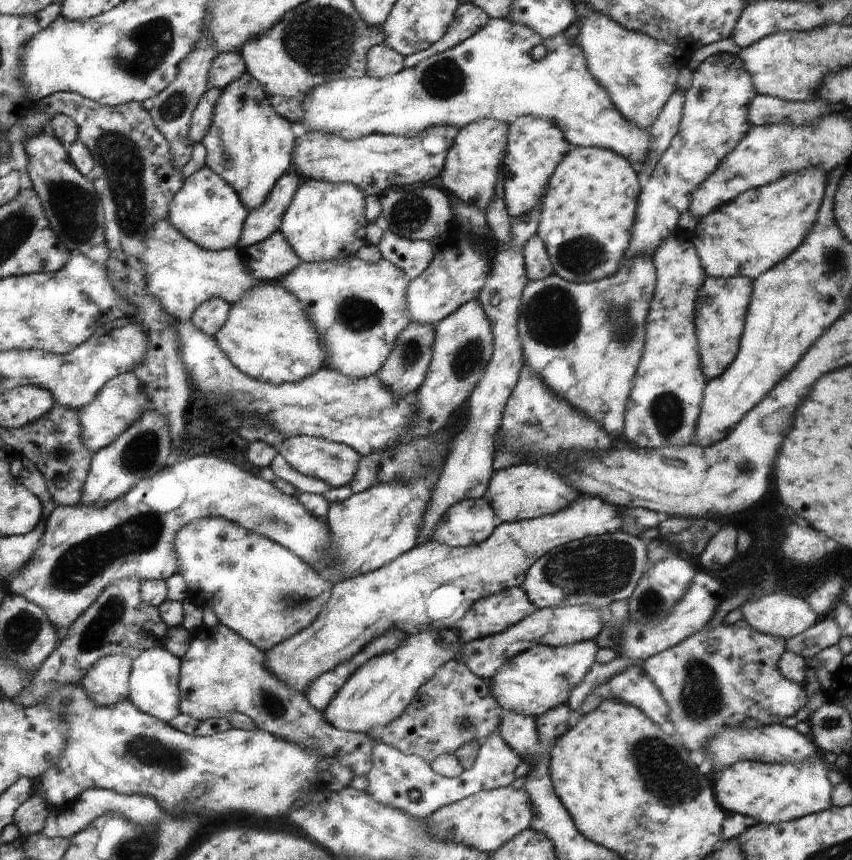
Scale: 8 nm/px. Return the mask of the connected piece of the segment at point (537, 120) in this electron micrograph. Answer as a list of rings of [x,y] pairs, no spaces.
[[[532,115],[521,116],[512,125],[512,144],[507,144],[507,154],[502,166],[505,205],[511,217],[530,213],[546,192],[550,177],[571,148],[561,128],[552,121]]]

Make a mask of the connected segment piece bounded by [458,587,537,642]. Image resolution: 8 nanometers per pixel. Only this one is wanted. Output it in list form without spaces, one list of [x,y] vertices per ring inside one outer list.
[[[512,587],[477,601],[458,631],[464,642],[473,641],[504,632],[536,609],[522,587]]]

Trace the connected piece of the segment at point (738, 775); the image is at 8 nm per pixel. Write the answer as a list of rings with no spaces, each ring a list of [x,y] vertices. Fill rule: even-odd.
[[[739,760],[727,766],[713,778],[714,797],[726,813],[742,814],[752,817],[762,824],[780,824],[797,820],[798,818],[828,810],[832,806],[833,786],[828,780],[827,762],[814,763],[763,763],[751,760]]]

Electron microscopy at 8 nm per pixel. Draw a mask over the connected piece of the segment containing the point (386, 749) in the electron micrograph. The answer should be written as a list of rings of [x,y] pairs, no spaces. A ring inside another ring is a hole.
[[[499,726],[479,745],[479,754],[474,766],[463,770],[457,777],[442,776],[434,772],[423,757],[404,754],[400,749],[378,741],[373,749],[373,767],[366,775],[368,786],[365,791],[377,803],[424,821],[439,808],[476,795],[480,791],[491,791],[511,785],[515,780],[514,769],[521,760],[515,749],[510,748],[507,741],[500,736]]]

